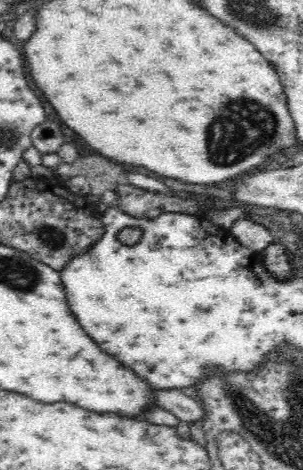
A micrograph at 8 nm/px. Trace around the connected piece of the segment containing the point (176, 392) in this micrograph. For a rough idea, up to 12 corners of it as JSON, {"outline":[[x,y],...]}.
{"outline":[[154,389],[154,404],[184,422],[204,420],[202,405],[179,389]]}

